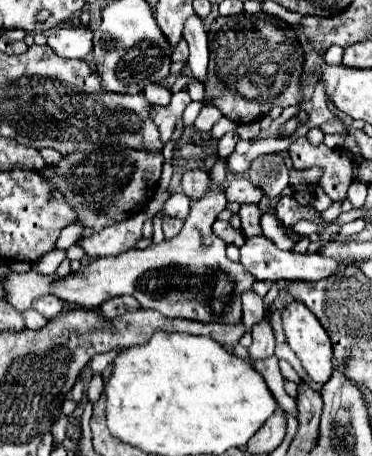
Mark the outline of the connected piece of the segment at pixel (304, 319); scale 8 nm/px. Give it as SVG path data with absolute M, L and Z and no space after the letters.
M292 301L284 311L282 311L282 321L284 321L284 335L290 345L290 349L296 353L296 357L302 361L302 367L308 371L308 375L316 383L326 383L332 375L332 343L320 321L308 311L308 307L300 301Z

